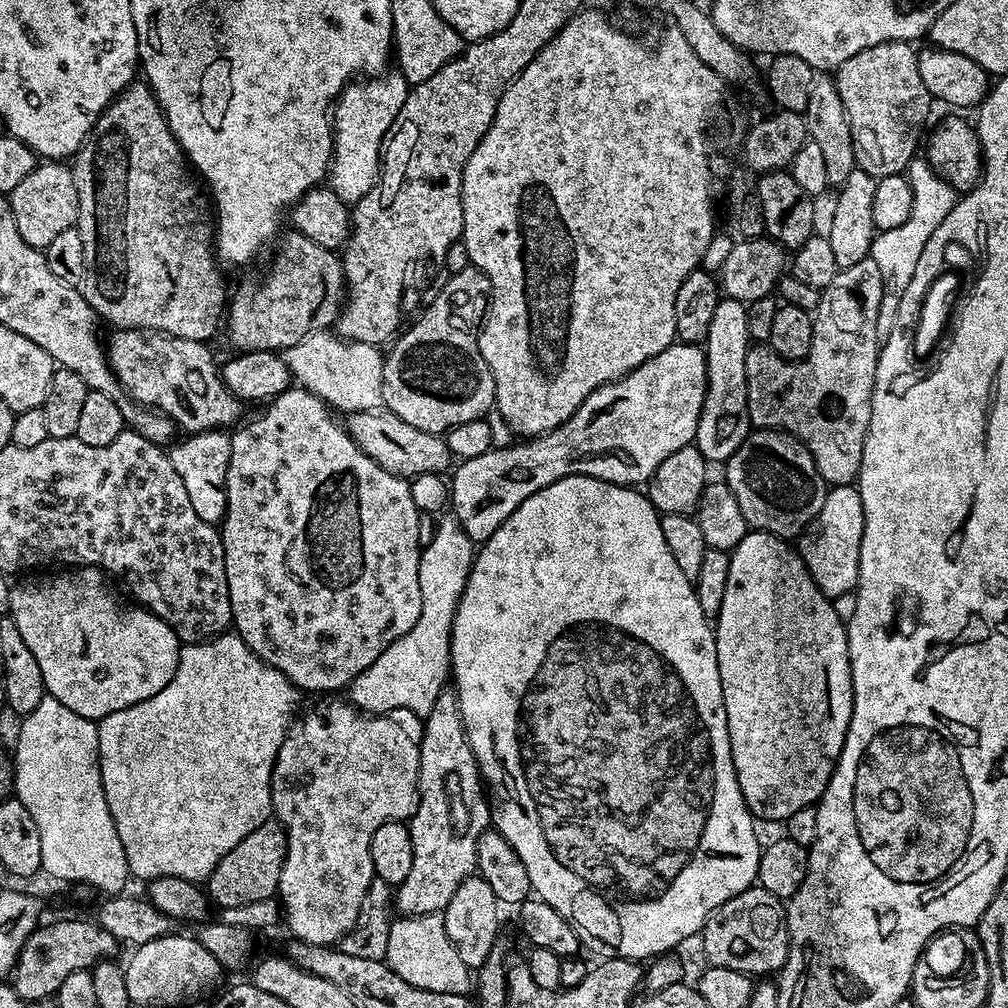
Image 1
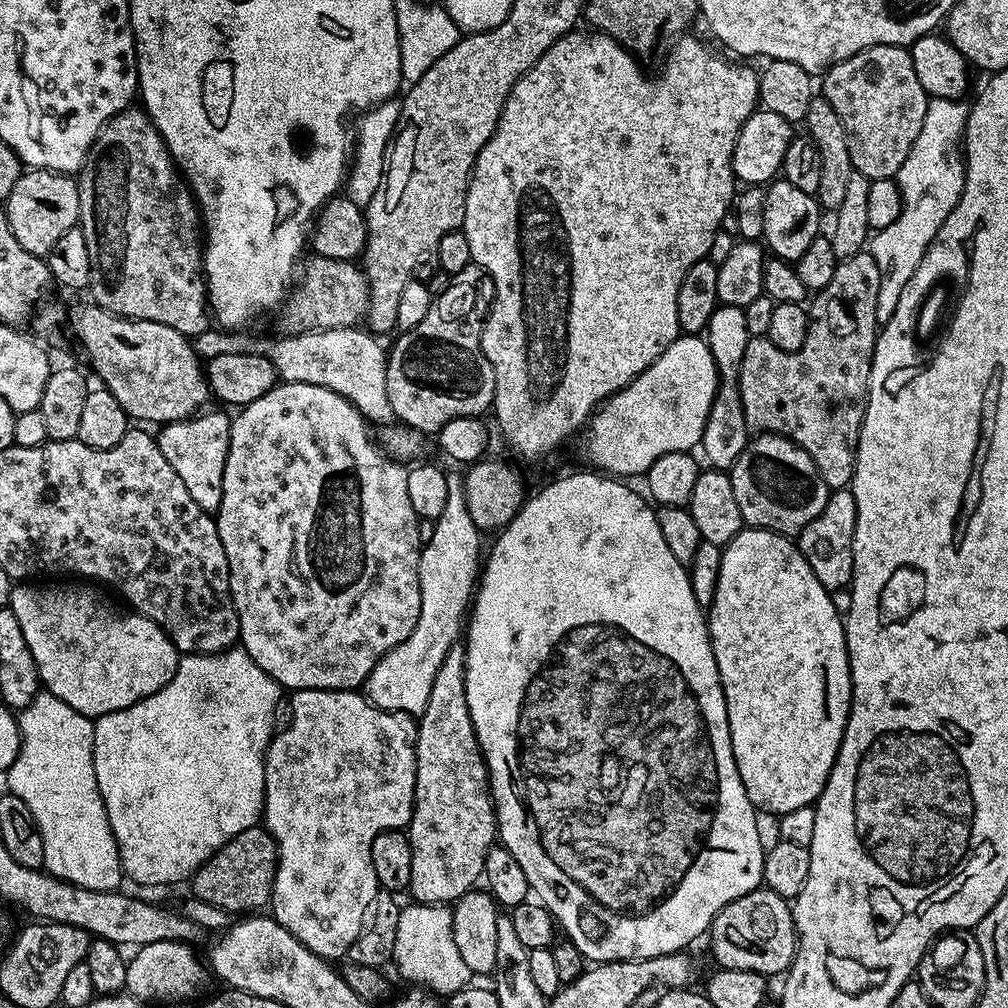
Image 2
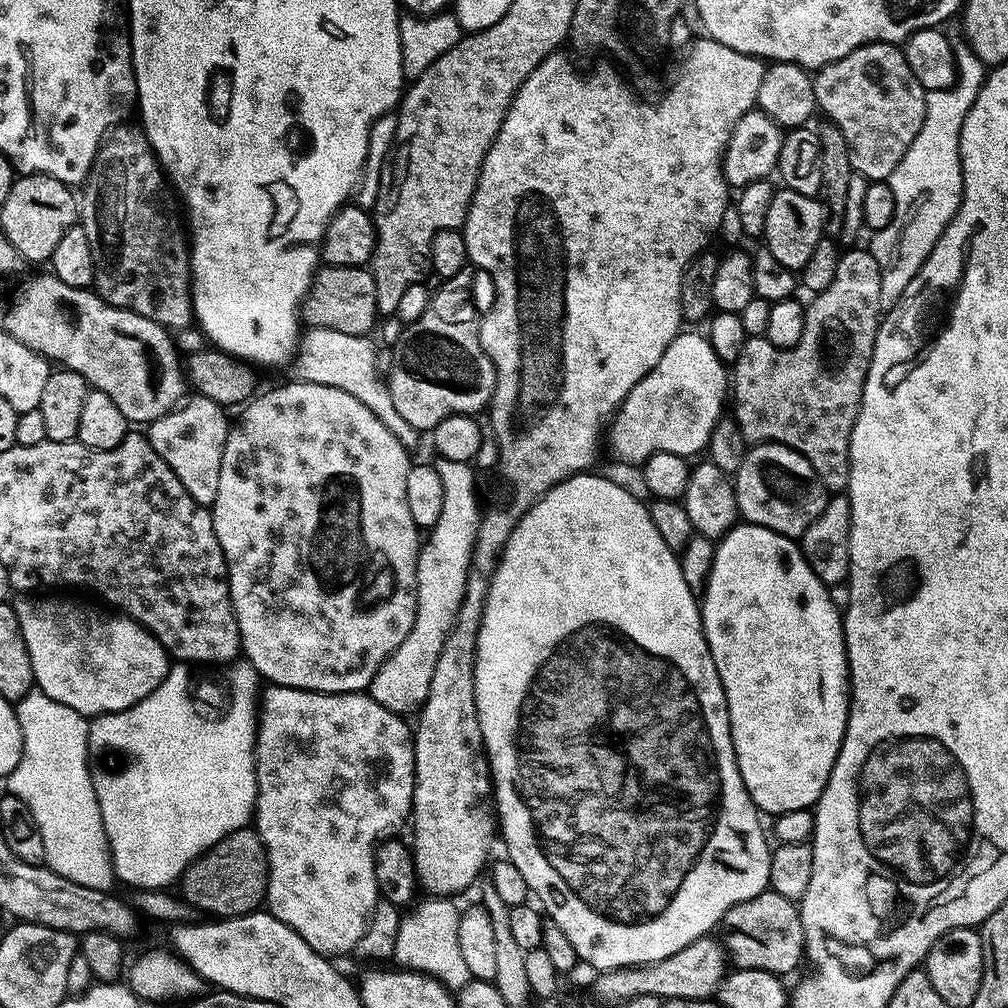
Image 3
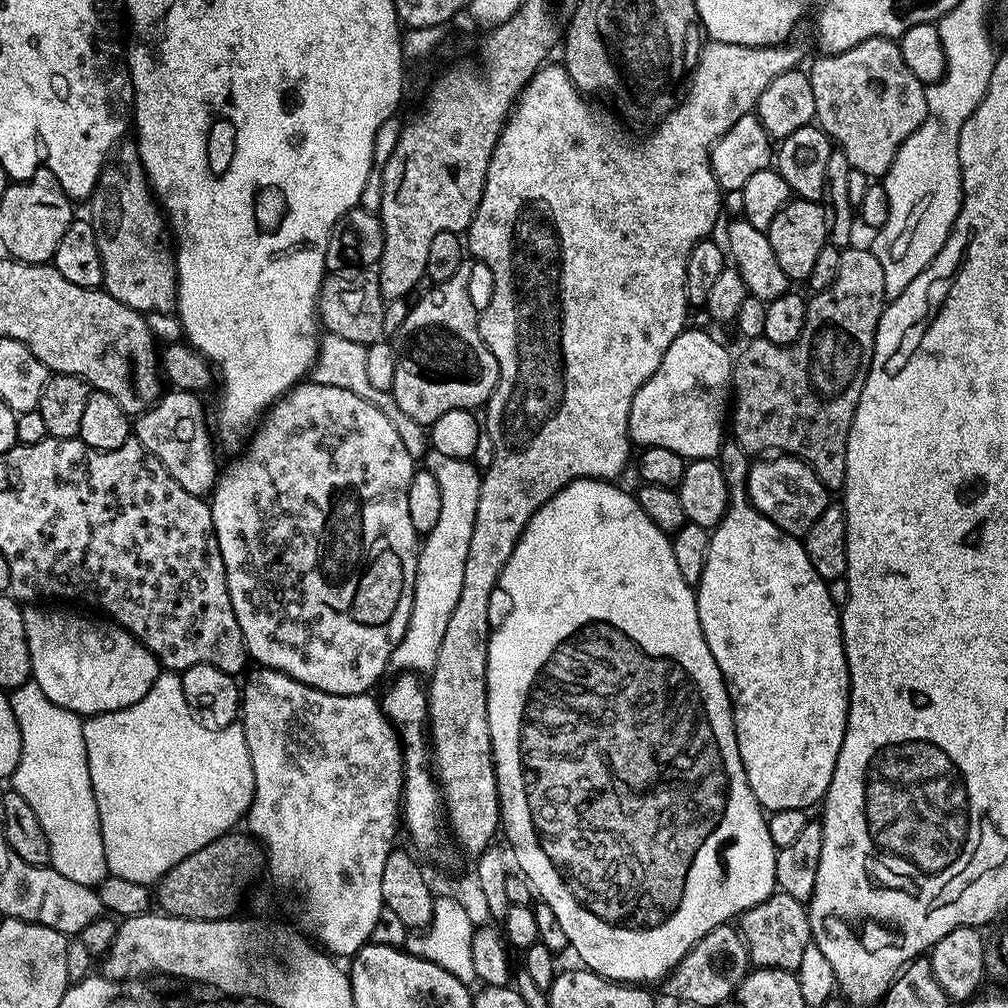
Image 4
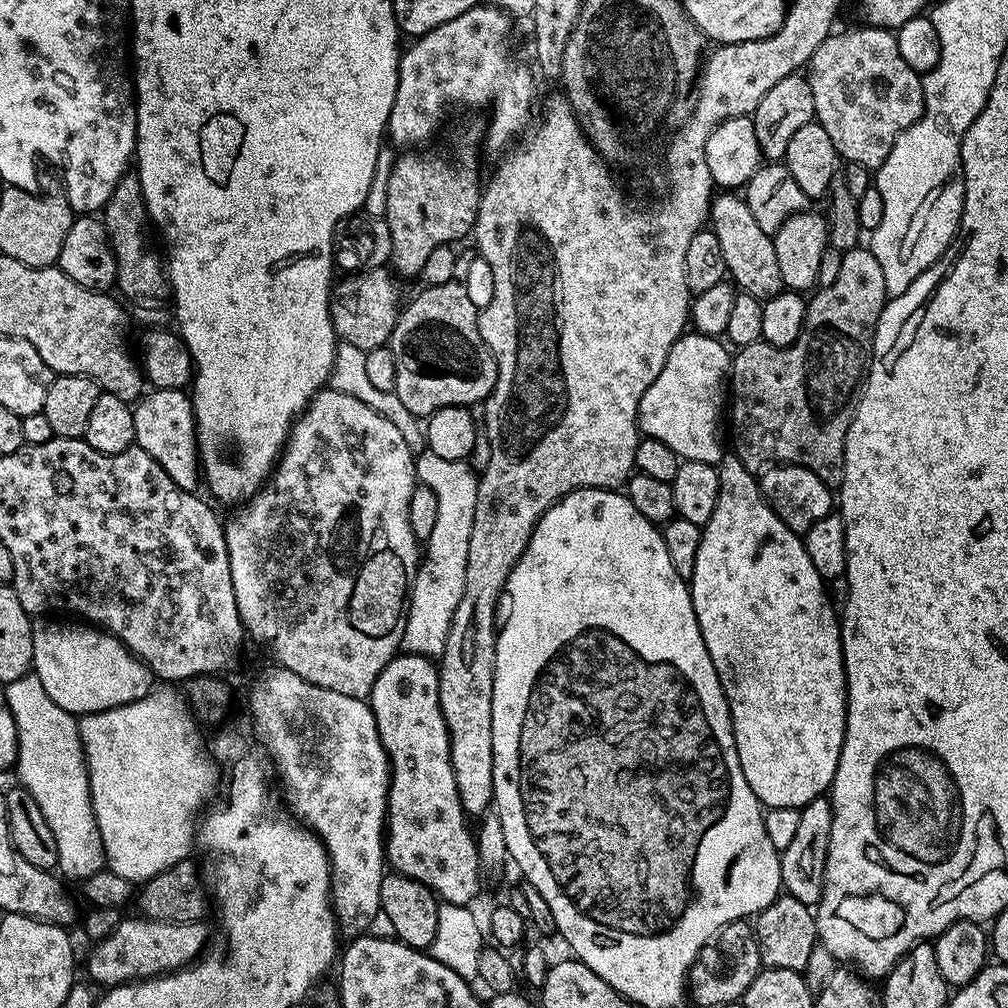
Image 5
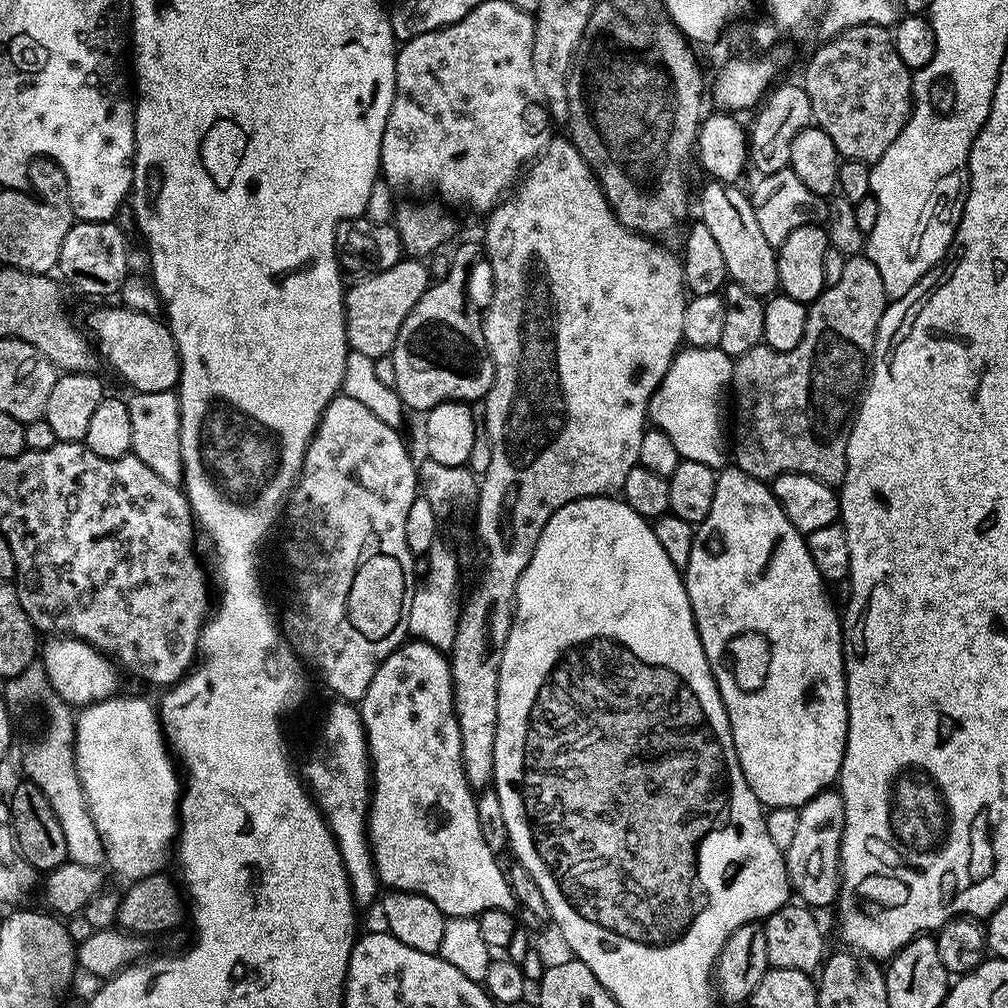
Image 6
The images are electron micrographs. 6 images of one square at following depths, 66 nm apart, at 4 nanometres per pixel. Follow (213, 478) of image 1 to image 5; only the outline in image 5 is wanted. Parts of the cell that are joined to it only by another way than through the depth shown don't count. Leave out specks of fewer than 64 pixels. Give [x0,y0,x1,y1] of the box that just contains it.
[133,388,202,492]

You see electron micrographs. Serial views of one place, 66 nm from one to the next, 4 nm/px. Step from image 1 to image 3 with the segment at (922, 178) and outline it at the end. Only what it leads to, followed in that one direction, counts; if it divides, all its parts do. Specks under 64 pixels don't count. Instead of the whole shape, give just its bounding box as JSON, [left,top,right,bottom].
[870,43,986,310]

